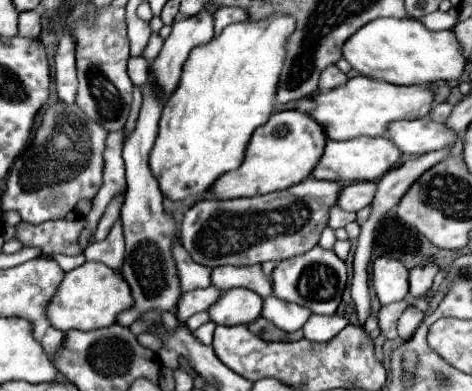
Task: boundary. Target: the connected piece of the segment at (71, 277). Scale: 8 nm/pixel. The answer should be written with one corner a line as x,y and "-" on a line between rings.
85,262
83,266
65,274
57,294
53,296
47,316
51,324
63,332
67,330
97,330
115,324
117,316
129,308
133,308
135,300
131,296
131,288
119,272
111,272
105,264
99,262

